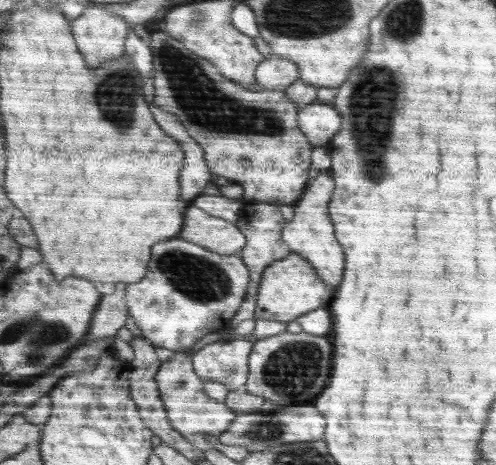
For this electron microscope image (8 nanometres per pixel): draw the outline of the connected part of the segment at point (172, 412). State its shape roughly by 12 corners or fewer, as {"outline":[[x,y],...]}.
{"outline":[[190,349],[160,364],[168,422],[184,437],[218,435],[236,412],[205,394]]}

